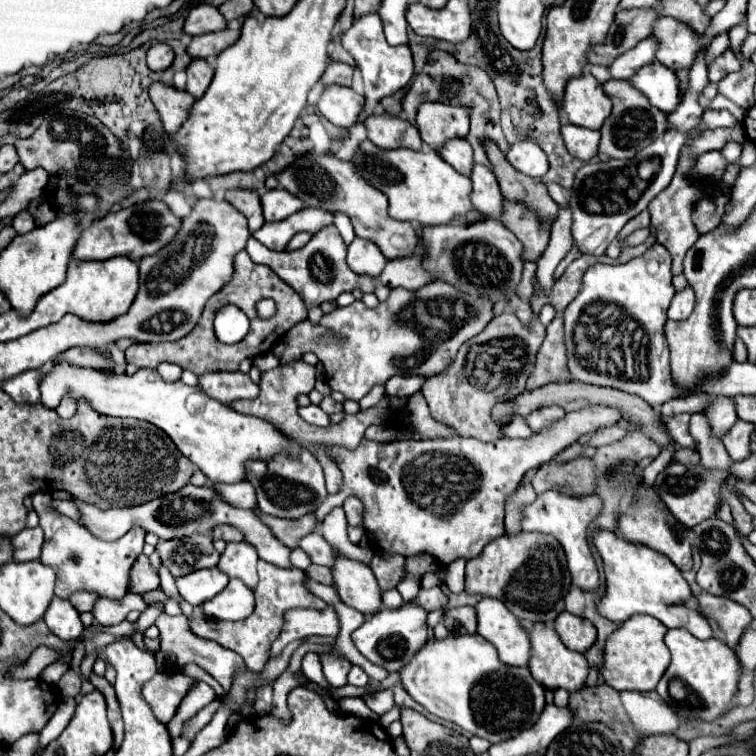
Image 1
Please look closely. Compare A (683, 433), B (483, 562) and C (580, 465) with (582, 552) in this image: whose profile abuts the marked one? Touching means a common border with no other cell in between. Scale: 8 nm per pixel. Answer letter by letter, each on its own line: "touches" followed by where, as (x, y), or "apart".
A: apart
B: touches (559, 544)
C: touches (565, 493)

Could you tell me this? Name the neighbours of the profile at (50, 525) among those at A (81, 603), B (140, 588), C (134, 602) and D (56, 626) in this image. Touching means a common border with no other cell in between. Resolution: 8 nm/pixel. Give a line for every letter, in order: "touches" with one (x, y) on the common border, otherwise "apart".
A: touches (84, 591)
B: touches (130, 571)
C: touches (112, 598)
D: touches (61, 597)

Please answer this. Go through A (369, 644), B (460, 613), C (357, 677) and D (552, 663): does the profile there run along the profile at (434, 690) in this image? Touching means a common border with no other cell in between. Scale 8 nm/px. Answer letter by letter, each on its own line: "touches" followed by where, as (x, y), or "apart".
A: touches (411, 657)
B: touches (455, 636)
C: apart
D: touches (534, 678)

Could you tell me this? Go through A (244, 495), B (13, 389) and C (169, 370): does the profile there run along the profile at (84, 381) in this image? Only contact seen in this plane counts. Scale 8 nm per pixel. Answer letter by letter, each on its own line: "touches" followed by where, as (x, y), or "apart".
A: touches (228, 483)
B: touches (40, 385)
C: touches (163, 379)

